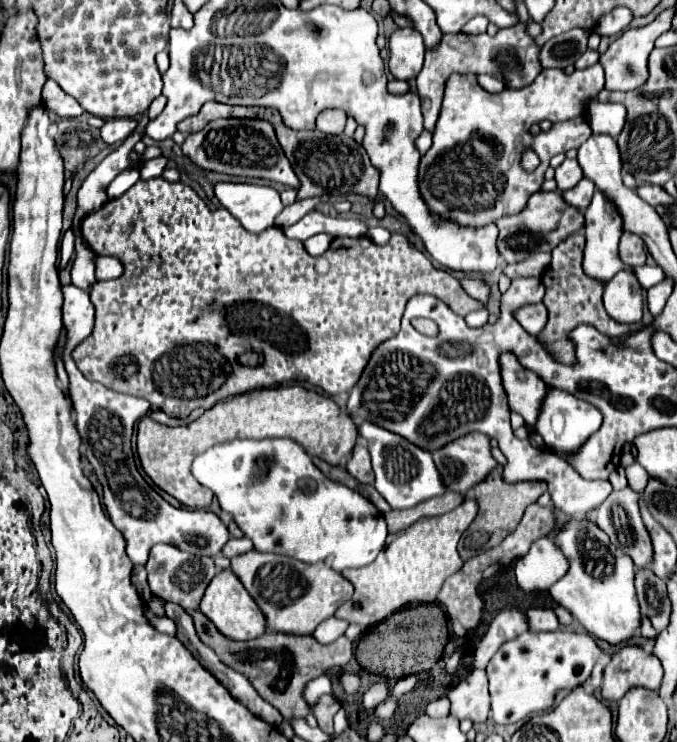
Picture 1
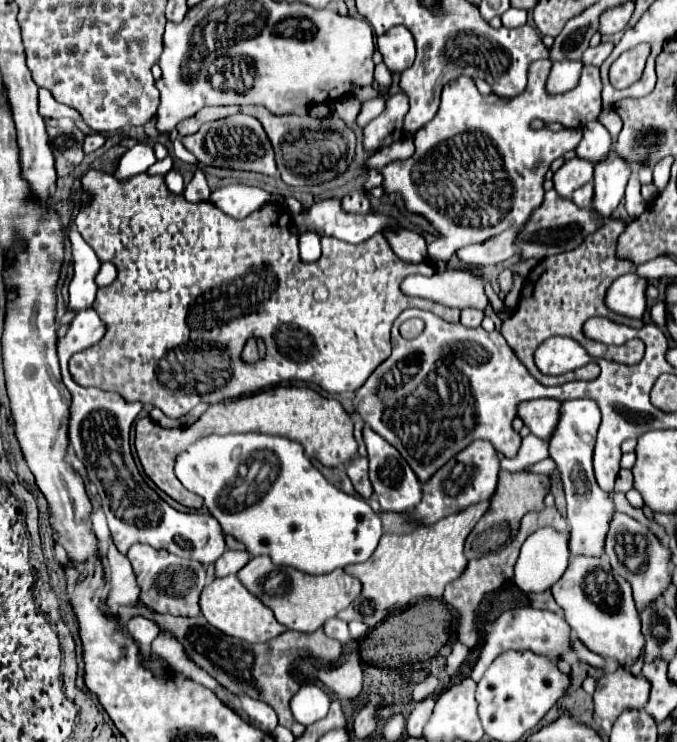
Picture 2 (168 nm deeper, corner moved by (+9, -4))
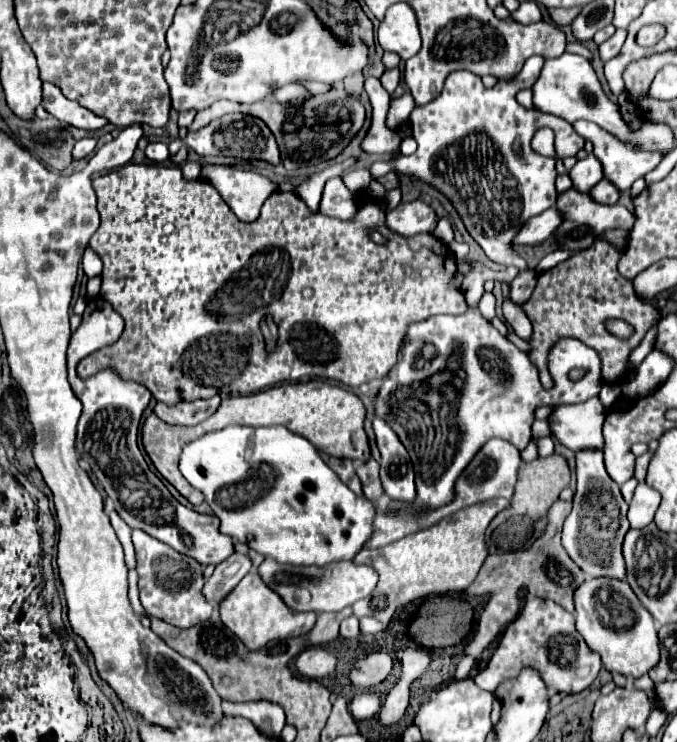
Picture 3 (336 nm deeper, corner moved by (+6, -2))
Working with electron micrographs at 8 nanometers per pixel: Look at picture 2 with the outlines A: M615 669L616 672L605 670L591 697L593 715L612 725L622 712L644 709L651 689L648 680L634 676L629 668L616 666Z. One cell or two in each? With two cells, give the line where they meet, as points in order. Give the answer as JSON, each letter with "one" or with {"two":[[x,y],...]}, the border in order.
{"A":"one"}

